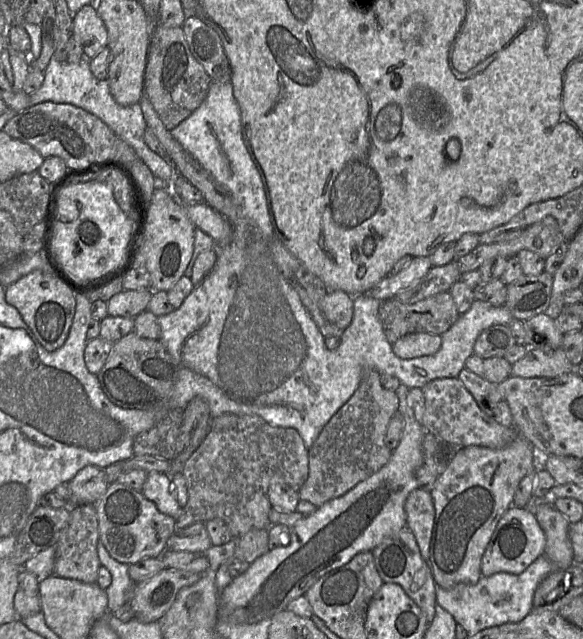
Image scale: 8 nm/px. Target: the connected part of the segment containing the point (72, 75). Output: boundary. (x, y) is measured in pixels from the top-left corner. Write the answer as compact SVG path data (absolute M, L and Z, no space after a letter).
M52 57L43 71L44 79L41 87L29 95L31 106L51 101L55 103L72 104L95 115L107 124L118 138L124 140L137 153L138 157L148 166L159 183L169 185L176 174L172 162L165 161L153 152L144 142L144 132L147 128L141 106L139 103L131 106L121 106L112 97L108 80L99 80L91 72L89 61L77 63L59 61Z

